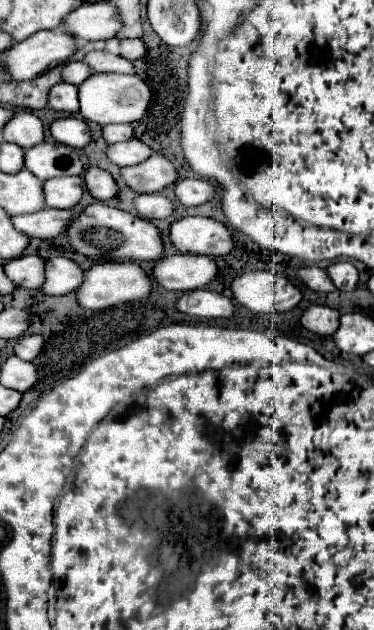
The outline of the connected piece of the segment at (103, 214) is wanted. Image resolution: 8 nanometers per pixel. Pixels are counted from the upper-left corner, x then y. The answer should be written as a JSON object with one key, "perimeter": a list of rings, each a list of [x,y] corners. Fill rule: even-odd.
{"perimeter":[[[93,202],[83,212],[71,220],[67,226],[67,242],[71,248],[87,258],[111,258],[111,260],[159,260],[163,254],[163,242],[159,230],[139,216],[133,216],[129,212],[111,208],[101,202]]]}

